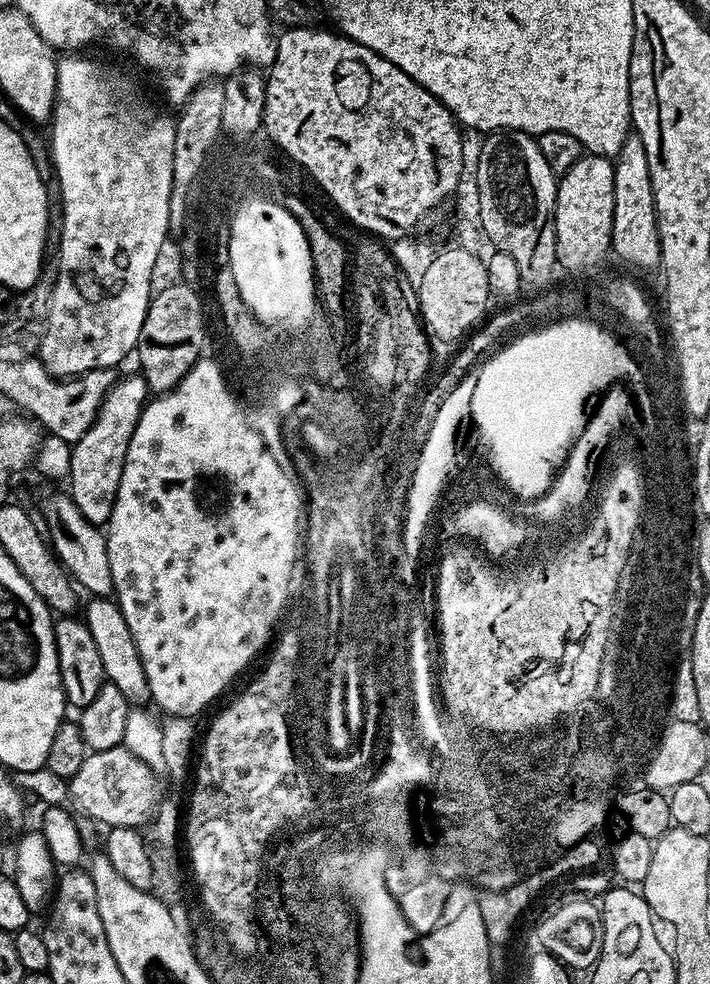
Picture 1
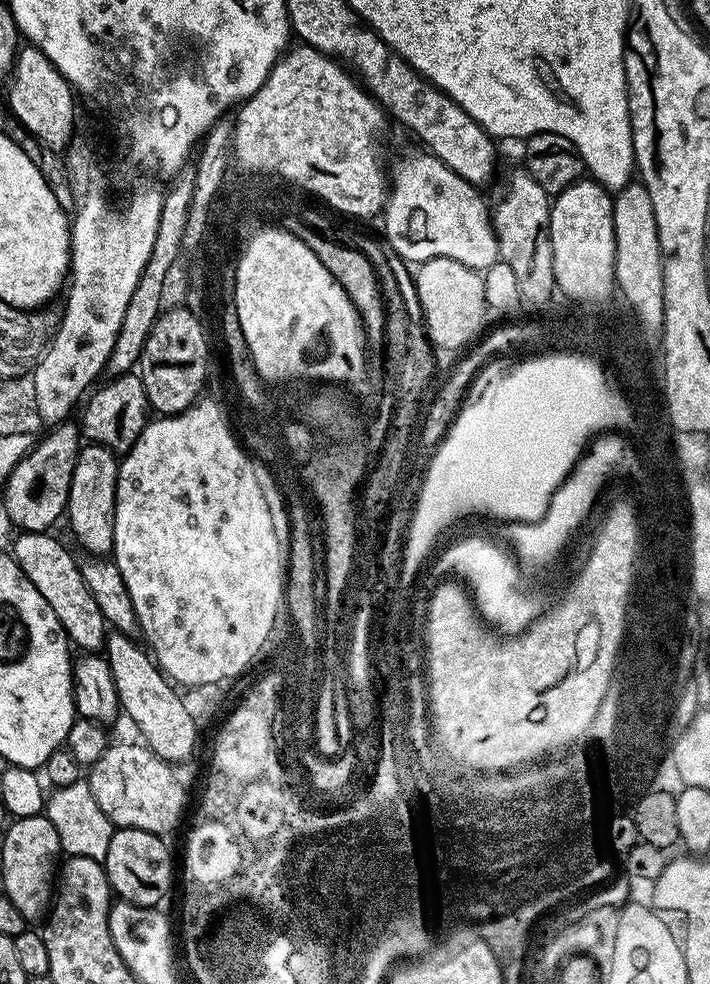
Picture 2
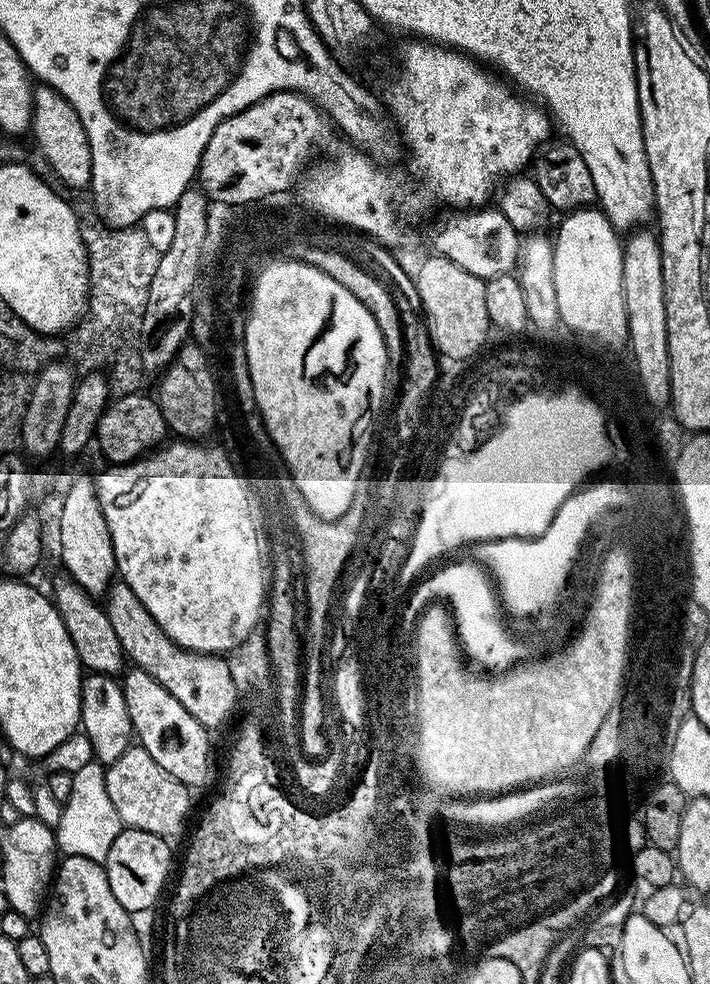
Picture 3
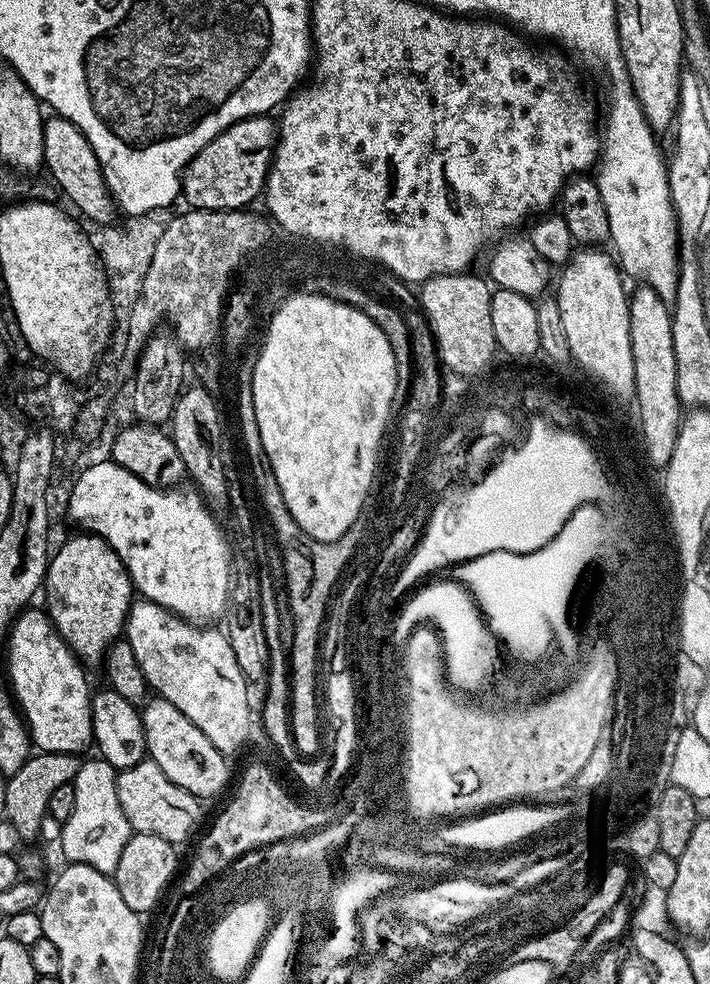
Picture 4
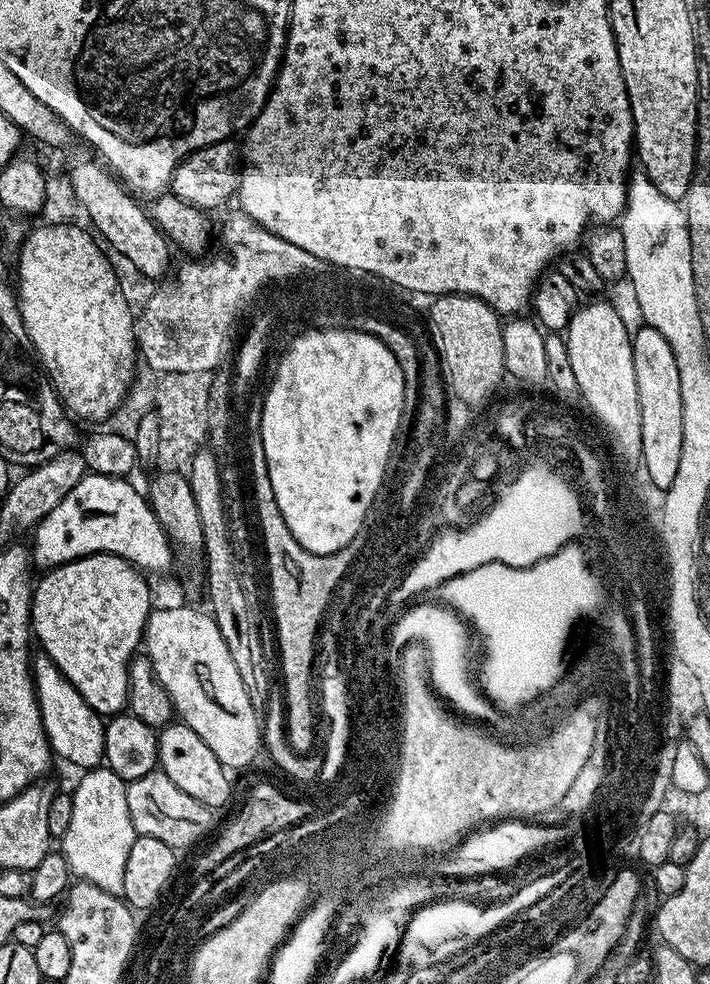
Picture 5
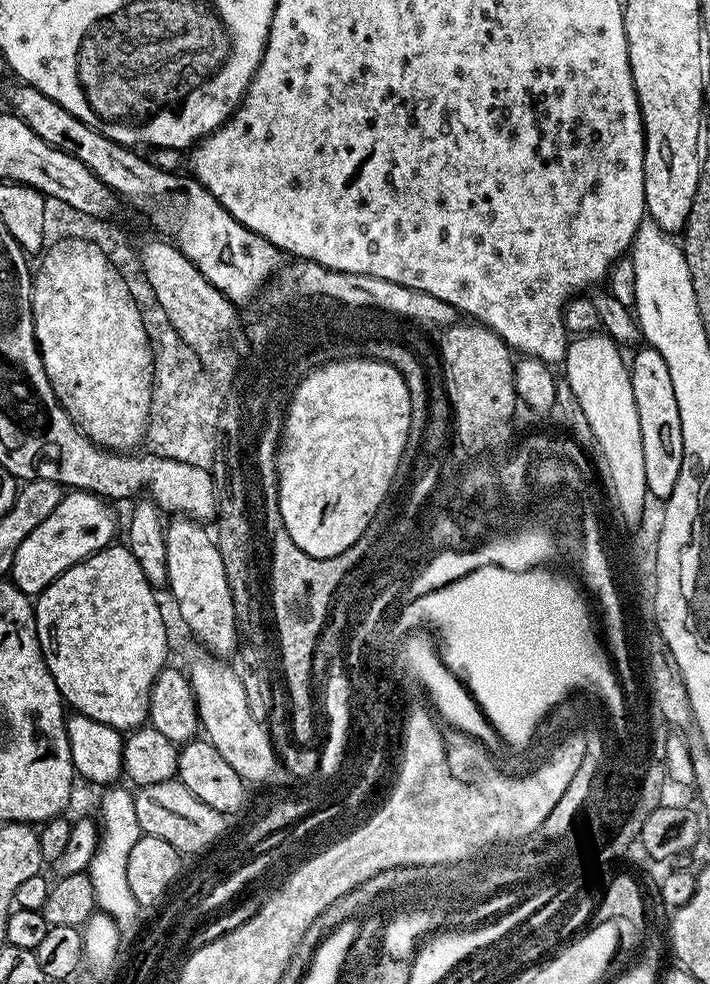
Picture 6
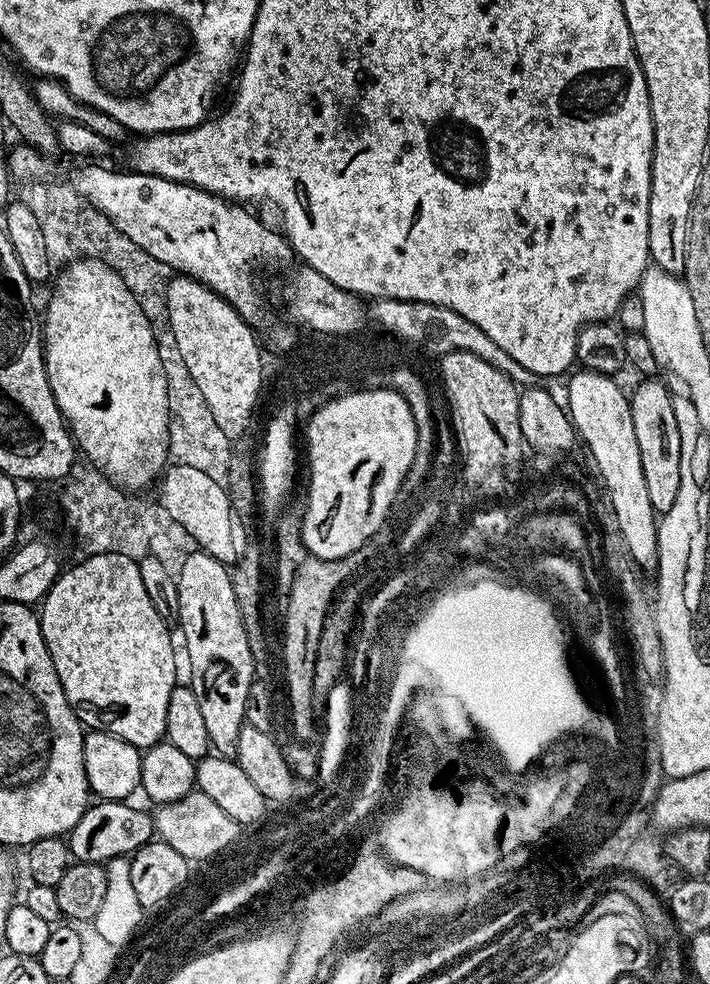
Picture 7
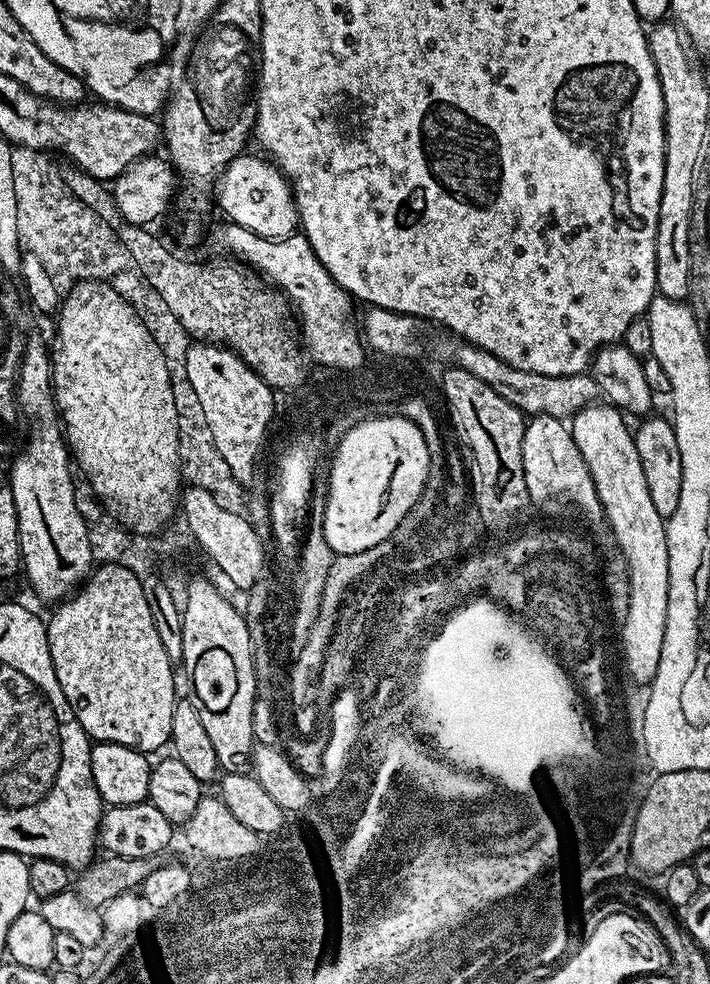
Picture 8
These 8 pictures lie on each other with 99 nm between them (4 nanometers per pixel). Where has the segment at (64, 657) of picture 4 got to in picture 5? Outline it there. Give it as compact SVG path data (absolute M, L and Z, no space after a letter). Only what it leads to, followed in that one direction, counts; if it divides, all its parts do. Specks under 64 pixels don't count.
M40 654L31 661L32 674L36 686L36 700L40 704L40 713L44 723L44 732L48 736L48 745L53 753L64 760L69 760L79 770L101 767L104 758L105 721L74 690L74 686L54 666L49 656Z

